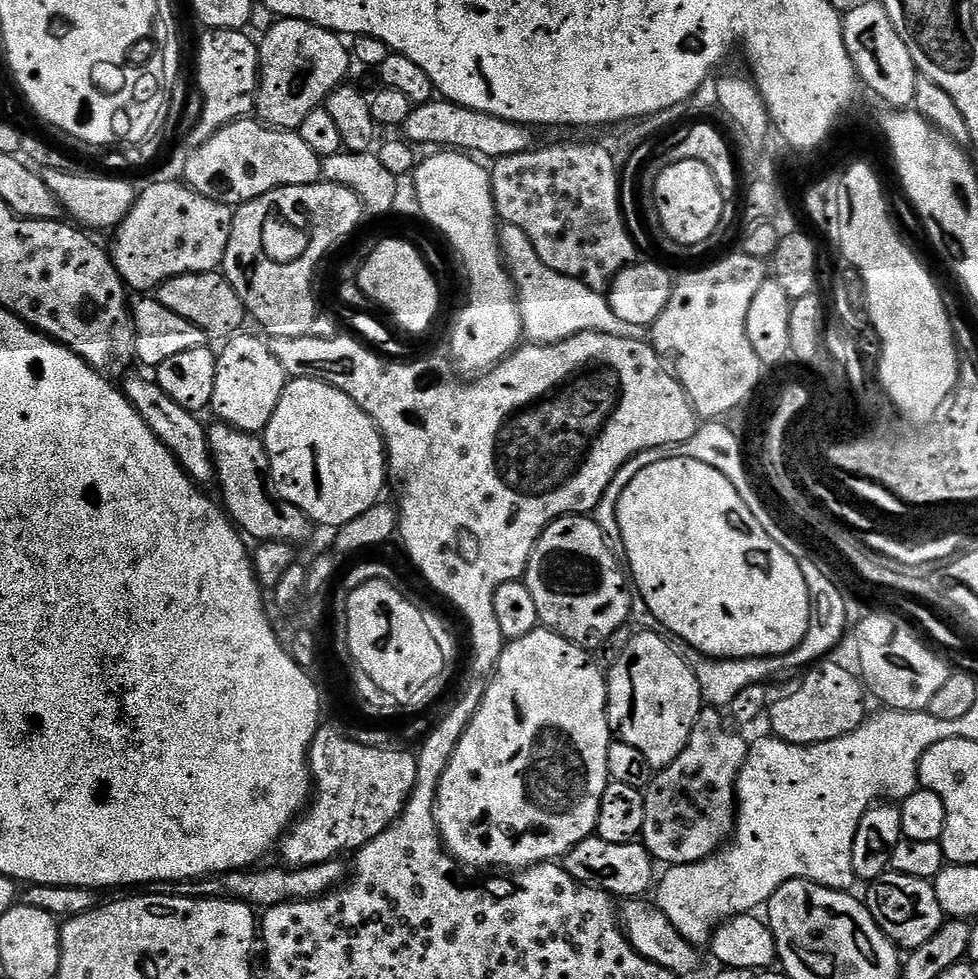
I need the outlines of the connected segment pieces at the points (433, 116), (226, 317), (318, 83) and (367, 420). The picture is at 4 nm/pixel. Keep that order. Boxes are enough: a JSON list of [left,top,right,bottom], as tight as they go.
[[402,98,534,162],[155,271,246,338],[255,18,354,130],[262,376,390,530]]

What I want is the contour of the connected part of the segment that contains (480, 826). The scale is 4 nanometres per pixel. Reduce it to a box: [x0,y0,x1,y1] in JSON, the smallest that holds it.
[436,626,614,870]

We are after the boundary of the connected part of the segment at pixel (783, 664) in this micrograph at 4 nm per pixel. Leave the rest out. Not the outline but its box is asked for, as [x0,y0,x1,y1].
[670,592,833,710]

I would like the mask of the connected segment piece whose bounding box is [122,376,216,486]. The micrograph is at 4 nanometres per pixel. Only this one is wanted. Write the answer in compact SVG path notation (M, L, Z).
M144 376L126 377L124 384L122 383L122 391L134 406L134 410L142 414L146 426L150 426L157 438L172 451L176 461L188 473L188 477L197 486L205 486L204 484L208 483L211 485L216 479L216 468L212 465L207 427L203 423L200 425L201 417L178 406L178 402L174 402L174 398L170 398L170 394L166 394L166 390L162 390L162 386L158 386L155 379L149 377L148 380Z

